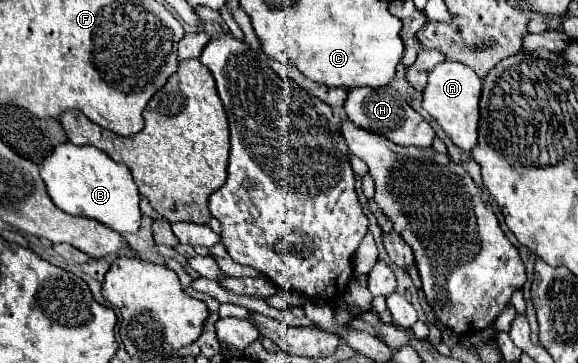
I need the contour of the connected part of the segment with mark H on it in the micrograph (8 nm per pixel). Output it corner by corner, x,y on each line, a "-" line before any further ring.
390,86
384,88
352,88
348,92
348,98
344,102
346,118
352,120
356,126
380,134
388,138
390,142
398,146
418,146
418,148
430,148
432,140
436,138
432,126
408,106
408,102
398,96
398,92

